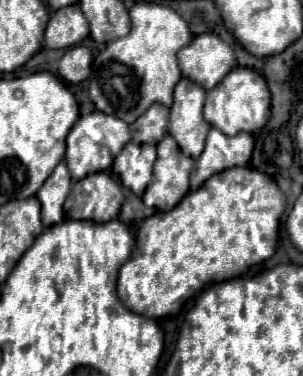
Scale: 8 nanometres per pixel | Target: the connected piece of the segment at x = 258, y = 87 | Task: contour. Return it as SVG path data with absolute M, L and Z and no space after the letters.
M235 67L219 85L217 89L207 93L205 101L205 119L225 135L237 135L241 131L255 133L269 121L269 107L271 107L271 95L267 81L261 73L247 69L247 67Z

